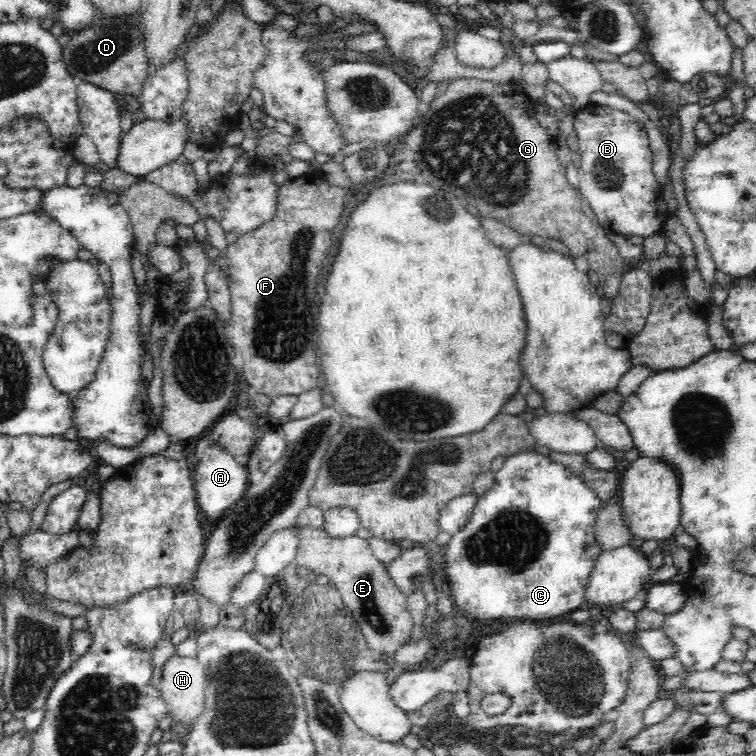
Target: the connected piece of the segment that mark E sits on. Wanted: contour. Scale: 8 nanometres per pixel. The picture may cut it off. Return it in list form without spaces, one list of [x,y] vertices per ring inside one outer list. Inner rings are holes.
[[[310,526],[295,528],[299,548],[294,563],[314,574],[328,576],[329,586],[336,588],[337,595],[341,595],[342,605],[351,612],[369,648],[388,656],[396,655],[396,651],[409,640],[414,621],[408,610],[407,595],[389,577],[388,565],[374,555],[371,540],[357,535],[330,537],[323,529],[315,530]]]

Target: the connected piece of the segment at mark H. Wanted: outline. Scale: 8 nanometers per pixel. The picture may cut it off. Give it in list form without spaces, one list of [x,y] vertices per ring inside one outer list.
[[[174,653],[164,663],[162,670],[162,682],[159,686],[162,698],[168,707],[169,714],[176,721],[182,722],[186,728],[186,735],[183,740],[188,738],[189,728],[194,727],[196,720],[200,718],[202,709],[205,707],[205,670],[204,666],[197,657],[184,658],[183,656]]]

